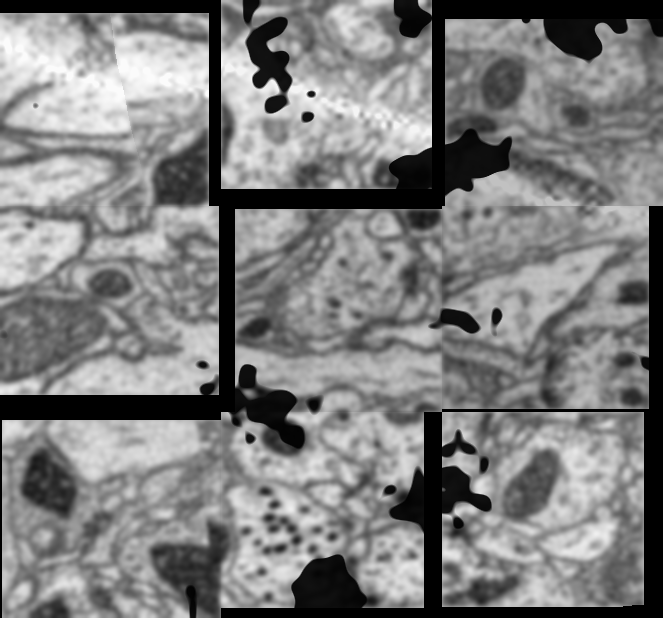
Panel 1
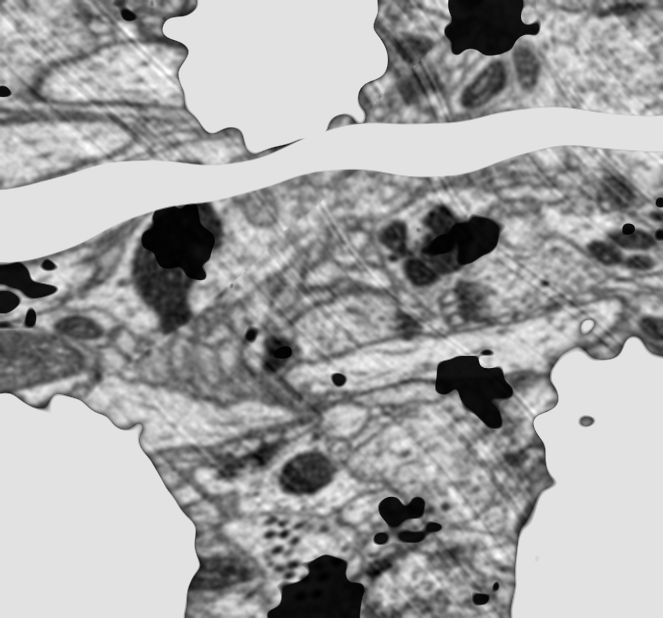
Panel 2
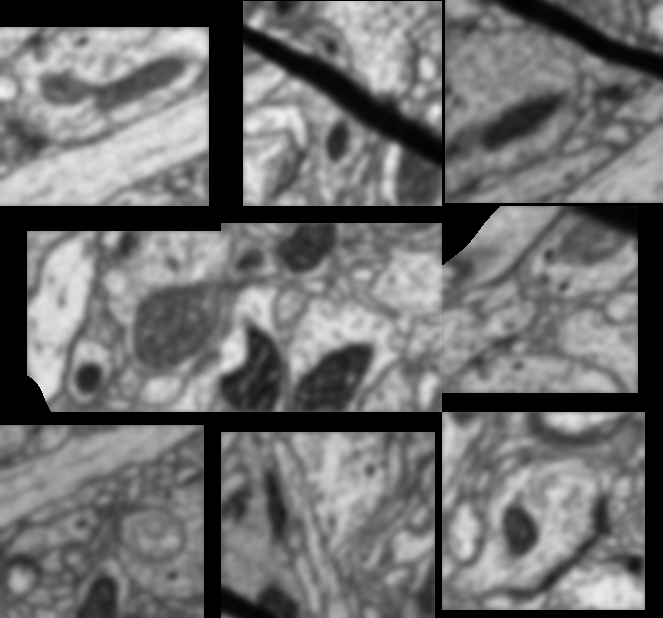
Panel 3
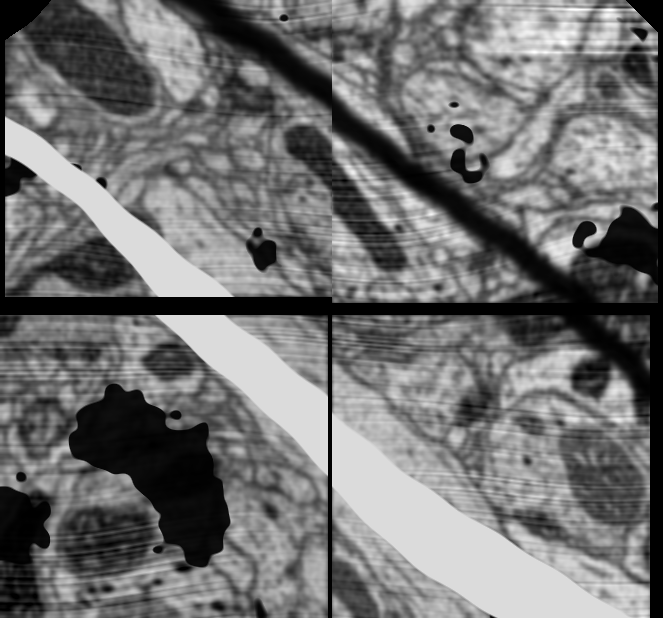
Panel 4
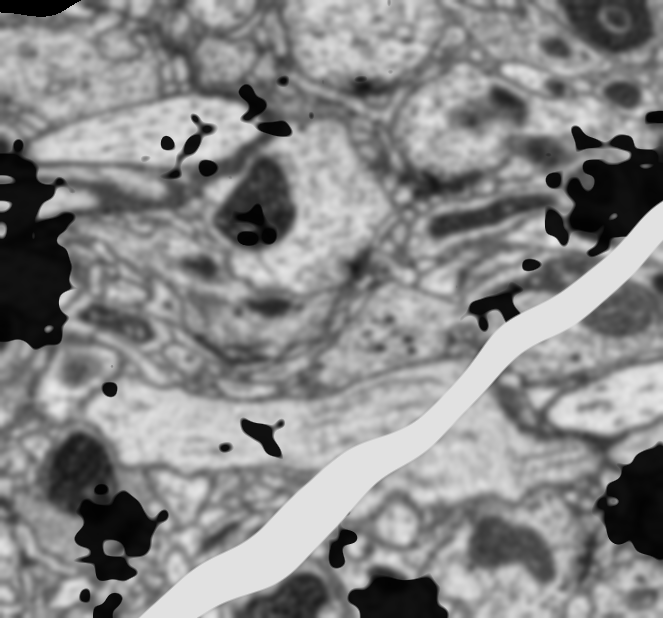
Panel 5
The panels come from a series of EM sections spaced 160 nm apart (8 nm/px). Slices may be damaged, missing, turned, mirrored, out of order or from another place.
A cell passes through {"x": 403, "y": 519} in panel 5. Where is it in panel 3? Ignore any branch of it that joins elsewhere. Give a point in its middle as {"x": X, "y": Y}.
{"x": 52, "y": 435}

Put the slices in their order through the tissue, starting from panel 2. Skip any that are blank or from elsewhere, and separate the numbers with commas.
2, 1, 5, 4, 3

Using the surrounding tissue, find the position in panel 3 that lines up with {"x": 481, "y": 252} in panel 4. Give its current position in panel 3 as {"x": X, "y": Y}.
{"x": 375, "y": 255}

